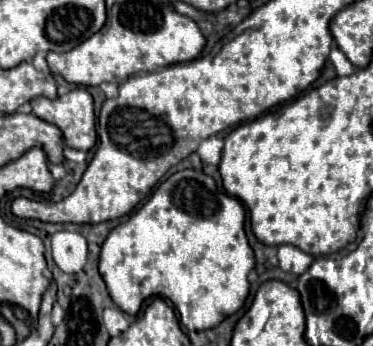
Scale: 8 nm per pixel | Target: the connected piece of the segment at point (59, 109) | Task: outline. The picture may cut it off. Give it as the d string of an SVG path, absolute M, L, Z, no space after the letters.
M74 88L56 100L44 96L30 100L32 112L62 130L64 144L88 152L96 144L96 116L92 96L84 88Z

